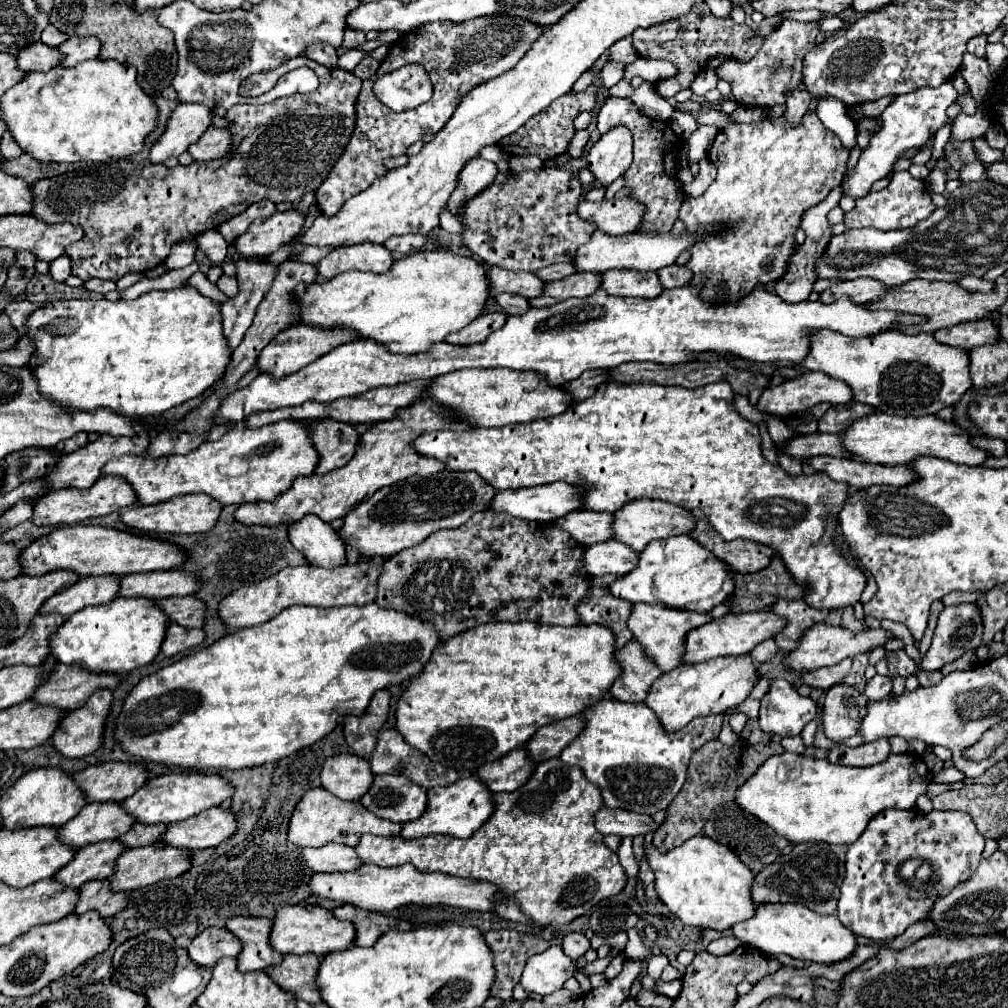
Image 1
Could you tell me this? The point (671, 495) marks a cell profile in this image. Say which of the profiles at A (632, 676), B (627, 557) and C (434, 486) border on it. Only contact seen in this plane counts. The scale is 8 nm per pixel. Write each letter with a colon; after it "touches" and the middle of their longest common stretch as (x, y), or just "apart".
A: apart
B: apart
C: touches (476, 473)

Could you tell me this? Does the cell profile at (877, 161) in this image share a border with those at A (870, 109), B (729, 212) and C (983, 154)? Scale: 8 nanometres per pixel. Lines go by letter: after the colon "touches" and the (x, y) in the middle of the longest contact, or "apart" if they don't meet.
A: touches (886, 107)
B: touches (844, 176)
C: apart

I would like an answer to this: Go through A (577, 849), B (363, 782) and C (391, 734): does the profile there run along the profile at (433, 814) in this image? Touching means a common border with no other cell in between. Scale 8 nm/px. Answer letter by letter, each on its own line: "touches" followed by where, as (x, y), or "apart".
A: touches (453, 835)
B: apart
C: touches (445, 785)

